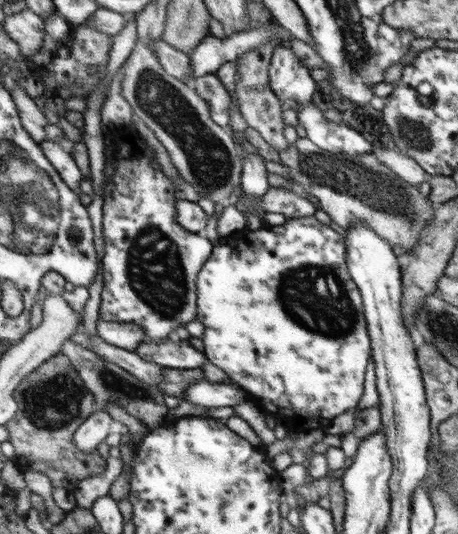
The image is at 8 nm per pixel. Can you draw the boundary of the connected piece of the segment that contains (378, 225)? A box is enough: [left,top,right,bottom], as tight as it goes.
[265,137,436,252]

